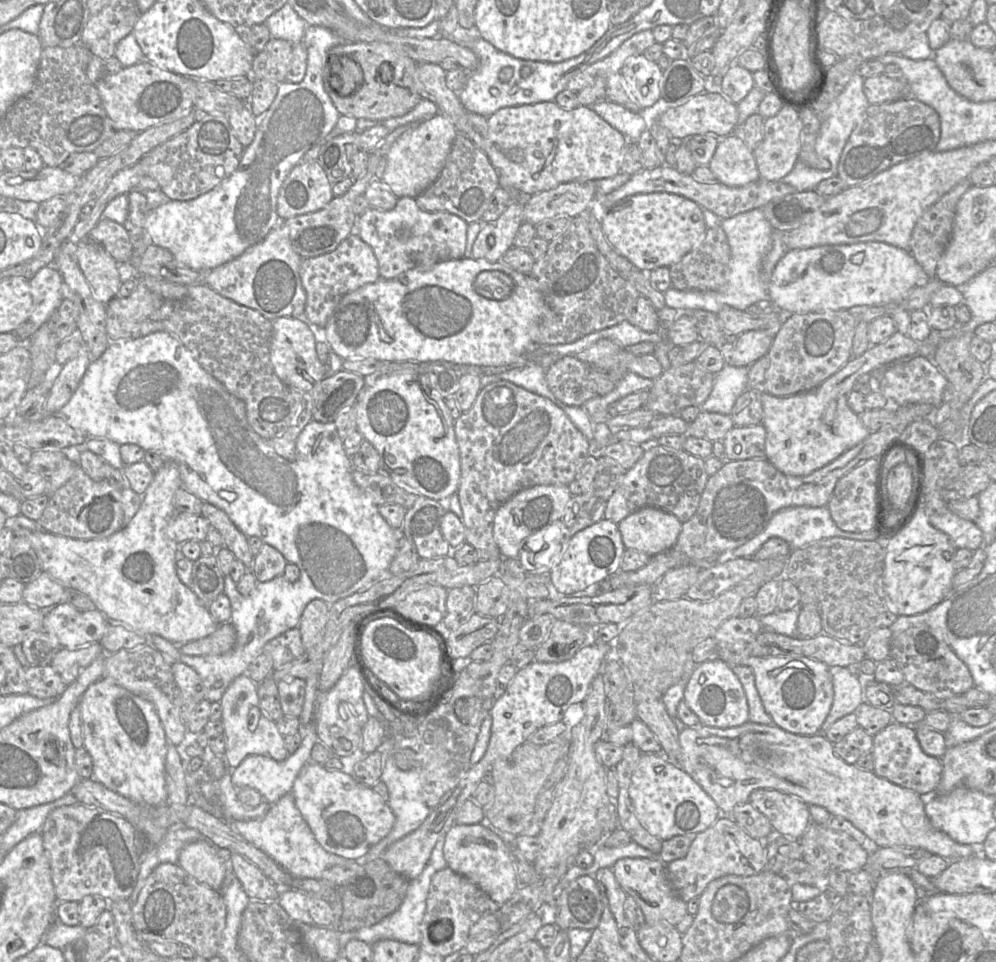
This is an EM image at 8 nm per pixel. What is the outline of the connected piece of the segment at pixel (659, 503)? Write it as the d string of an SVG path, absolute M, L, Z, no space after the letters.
M656 443L647 445L641 458L627 469L608 500L604 519L619 523L631 513L654 506L675 515L682 523L696 512L709 475L702 458L682 450L664 448Z

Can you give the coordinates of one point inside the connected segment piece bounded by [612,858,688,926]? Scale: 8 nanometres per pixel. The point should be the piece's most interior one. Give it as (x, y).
(643, 879)

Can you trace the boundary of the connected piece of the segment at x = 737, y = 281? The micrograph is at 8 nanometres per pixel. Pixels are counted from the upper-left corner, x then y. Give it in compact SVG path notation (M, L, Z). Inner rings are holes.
M756 208L733 217L723 219L720 227L726 234L730 247L730 269L726 285L716 291L681 291L673 287L663 294L667 307L677 310L706 310L717 314L723 305L745 311L750 305L769 300L767 284L762 276L761 265L765 254L771 248L773 228L761 208Z

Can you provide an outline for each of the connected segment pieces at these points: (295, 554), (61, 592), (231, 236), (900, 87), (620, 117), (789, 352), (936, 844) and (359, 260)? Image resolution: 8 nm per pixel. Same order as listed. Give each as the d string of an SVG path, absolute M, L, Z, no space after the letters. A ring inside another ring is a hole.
M158 331L140 338L111 341L105 352L97 360L90 363L78 388L70 400L57 413L58 418L62 418L67 424L88 436L96 439L107 439L120 446L124 444L135 444L140 446L145 452L155 451L161 454L167 461L175 462L180 471L183 488L194 494L204 503L212 504L223 510L237 528L247 537L260 538L264 544L276 548L288 563L294 563L299 567L300 577L296 582L289 582L282 574L270 581L258 582L248 596L243 596L239 593L236 587L237 583L235 583L229 575L224 577L224 594L229 598L232 609L230 622L236 630L236 644L232 650L225 654L206 656L185 655L179 651L178 644L174 644L159 635L147 636L149 643L146 645L152 645L167 657L171 663L181 662L190 666L199 674L205 686L204 700L208 700L211 703L220 702L230 683L236 677L245 673L250 663L263 653L264 646L270 640L289 629L298 627L301 615L310 601L320 599L330 605L368 587L389 573L389 566L396 554L402 529L396 530L392 528L379 513L378 506L354 482L351 459L345 453L343 440L338 435L335 423L323 423L312 419L304 427L296 440L295 458L293 460L287 460L281 457L274 451L268 441L260 437L252 429L247 420L245 403L231 394L222 383L207 373L195 360L190 350L185 347L180 340L168 332Z
M43 571L35 580L25 584L22 602L35 608L56 605L65 601L66 591L67 588Z
M308 25L301 42L307 49L307 69L304 79L299 83L291 83L286 80L279 83L276 98L271 104L270 108L265 112L265 114L263 114L262 117L258 118L254 139L249 146L245 147L244 153L236 170L229 177L224 179L217 186L205 194L202 194L192 200L171 200L165 204L160 205L156 209L151 210L147 215L144 223L144 229L148 233L151 242L157 246L168 249L173 254L175 263L194 270L209 270L215 268L240 256L247 249L262 241L270 233L270 231L281 222L280 217L277 213L277 198L283 182L288 177L291 170L302 160L304 154L312 147L321 144L324 141L325 137L332 131L340 117L340 113L324 89L323 60L331 48L340 45L344 42L344 40L333 31L325 27Z
M884 74L865 78L863 92L871 105L896 101L910 96L906 80L891 78Z
M608 99L598 101L589 107L612 127L620 131L628 141L636 144L641 134L648 129L648 121L641 113L632 112Z
M848 310L786 315L767 353L769 367L765 374L765 391L785 397L818 387L852 357L857 322L857 317Z
M751 721L737 727L731 728L716 728L706 725L698 725L686 727L679 734L679 763L680 766L717 804L722 816L731 816L735 807L745 802L749 802L750 794L756 789L775 789L800 798L808 805L818 805L825 808L832 816L841 816L850 821L855 827L861 830L876 846L891 847L891 846L910 846L922 848L929 851L933 855L941 856L949 861L957 861L967 859L974 856L978 849L975 846L961 844L954 841L946 833L935 829L925 812L925 804L927 797L921 796L911 789L901 787L891 781L879 777L874 771L865 771L857 767L855 764L848 764L843 759L838 757L834 752L833 743L831 743L824 734L815 735L797 735L790 733L776 725L757 724Z
M350 234L334 251L302 259L300 278L307 295L304 314L312 323L325 328L328 319L346 294L376 282L380 274L378 260L372 248L359 235Z

